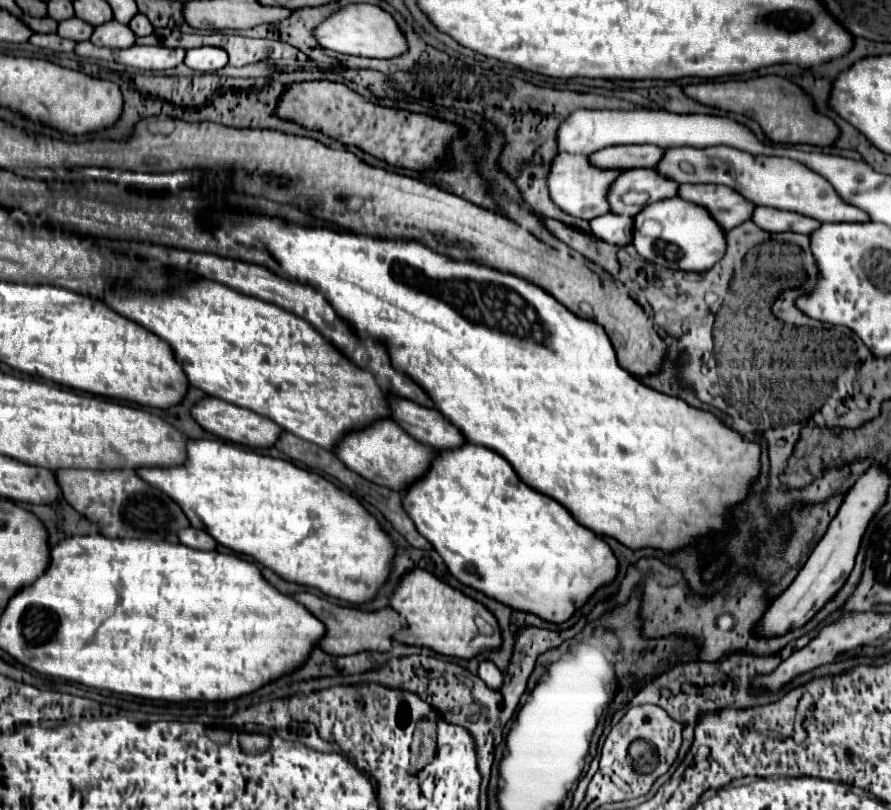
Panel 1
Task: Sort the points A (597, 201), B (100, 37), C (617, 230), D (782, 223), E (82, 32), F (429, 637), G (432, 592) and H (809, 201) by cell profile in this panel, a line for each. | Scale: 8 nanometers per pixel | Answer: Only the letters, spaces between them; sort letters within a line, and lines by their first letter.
A
B
C
D
E
F G
H

